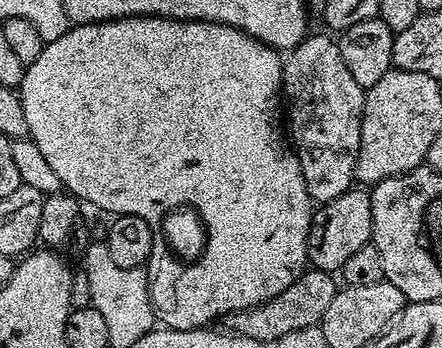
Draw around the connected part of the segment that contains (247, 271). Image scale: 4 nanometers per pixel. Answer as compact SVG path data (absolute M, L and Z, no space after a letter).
M123 16L120 20L102 20L96 24L76 24L68 27L67 32L61 34L61 38L44 44L41 54L37 58L37 62L26 65L23 74L23 83L19 85L17 91L19 93L19 100L23 104L23 113L25 114L25 122L27 123L27 136L37 146L37 150L41 150L41 154L45 157L45 162L49 162L49 170L53 170L53 174L57 174L60 185L74 196L75 199L84 205L86 203L92 204L93 207L100 208L103 212L111 212L110 214L114 214L115 216L140 216L149 221L153 226L157 225L159 212L163 212L163 208L171 208L171 204L179 204L179 200L191 200L191 204L199 204L199 208L203 208L203 216L207 216L207 224L211 224L211 249L190 266L183 266L183 269L163 268L167 266L151 266L146 269L148 276L148 294L151 296L152 310L160 325L176 328L177 330L202 328L210 325L210 320L215 320L218 316L219 319L225 318L231 312L240 312L246 308L256 308L261 302L269 302L274 296L281 294L281 290L285 290L285 286L289 286L294 282L308 267L307 235L309 234L309 226L311 225L313 215L313 201L305 186L305 178L301 174L301 162L295 157L295 149L289 146L288 137L285 135L285 128L281 123L280 109L279 112L275 109L278 104L279 107L281 104L279 95L282 86L283 60L276 49L270 48L267 44L262 44L261 41L255 40L239 28L230 28L228 24L213 24L209 20L168 20L166 16Z

